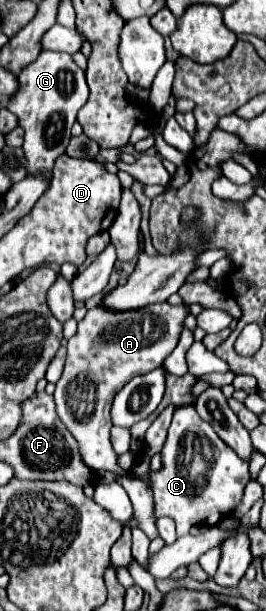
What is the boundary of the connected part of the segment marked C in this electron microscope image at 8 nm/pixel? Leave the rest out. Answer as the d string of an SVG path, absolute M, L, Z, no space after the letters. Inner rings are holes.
M192 404L180 406L174 410L174 418L168 428L168 438L166 438L160 454L162 454L162 468L150 472L150 484L154 490L154 504L156 504L154 514L170 516L176 522L178 536L188 534L188 530L196 524L214 526L236 510L236 506L242 500L244 486L250 482L250 464L246 460L242 460L232 448L228 448L226 442L220 442L220 438L216 438L214 428L198 416L198 412ZM194 460L200 460L198 468L194 468Z

